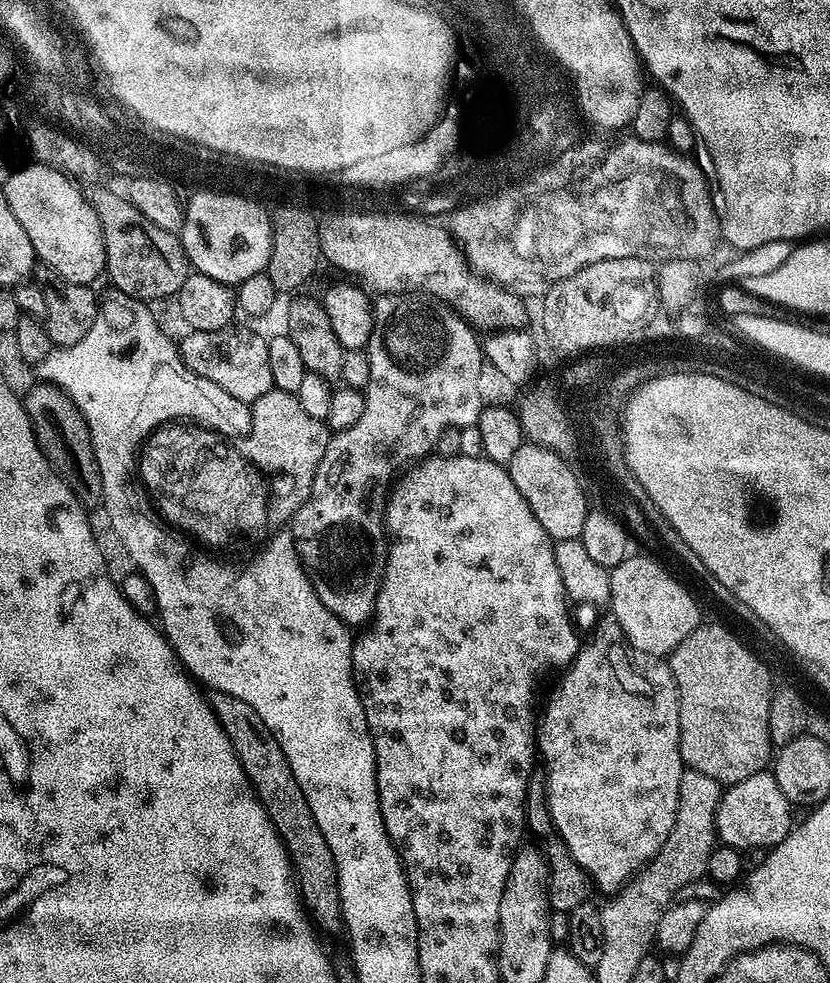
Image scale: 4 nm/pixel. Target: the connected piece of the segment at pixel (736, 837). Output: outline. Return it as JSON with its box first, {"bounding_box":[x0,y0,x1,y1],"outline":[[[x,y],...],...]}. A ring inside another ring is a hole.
{"bounding_box":[716,770,794,850],"outline":[[[765,770],[731,785],[721,795],[716,811],[716,835],[719,843],[737,850],[745,848],[771,849],[781,844],[794,827],[794,805],[778,786],[775,775]]]}

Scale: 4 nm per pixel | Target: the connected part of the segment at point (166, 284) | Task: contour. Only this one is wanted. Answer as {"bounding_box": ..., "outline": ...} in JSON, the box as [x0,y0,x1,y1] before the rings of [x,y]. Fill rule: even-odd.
{"bounding_box":[90,187,190,302],"outline":[[[97,187],[91,193],[90,199],[94,210],[98,214],[98,220],[102,222],[102,232],[106,242],[106,276],[112,279],[112,284],[117,293],[122,296],[129,296],[135,300],[153,302],[152,300],[164,300],[175,297],[180,291],[182,282],[190,274],[188,255],[182,246],[179,235],[170,230],[162,230],[162,226],[154,226],[142,210],[138,210],[128,201],[127,195],[111,192],[108,188]]]}

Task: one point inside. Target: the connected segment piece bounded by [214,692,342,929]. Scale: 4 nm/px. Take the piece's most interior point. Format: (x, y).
(261, 758)

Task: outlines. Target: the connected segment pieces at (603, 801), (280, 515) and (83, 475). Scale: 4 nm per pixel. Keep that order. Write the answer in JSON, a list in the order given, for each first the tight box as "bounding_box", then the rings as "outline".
[{"bounding_box":[538,618,686,894],"outline":[[[607,618],[600,624],[600,636],[585,643],[576,653],[575,660],[563,673],[564,681],[560,689],[548,700],[548,709],[543,709],[542,719],[538,724],[538,752],[548,763],[548,812],[552,815],[552,824],[560,835],[562,843],[568,847],[572,860],[581,868],[583,875],[591,880],[597,889],[607,894],[615,894],[658,853],[666,842],[670,830],[674,826],[674,818],[678,810],[678,786],[682,782],[682,774],[686,765],[680,753],[680,695],[676,692],[676,683],[672,677],[672,669],[667,663],[652,662],[649,668],[640,669],[636,665],[637,657],[627,640],[624,632],[618,626],[615,618]]]},{"bounding_box":[242,387,330,526],"outline":[[[273,387],[250,407],[252,428],[243,441],[242,451],[245,458],[266,477],[266,488],[270,493],[268,524],[284,526],[310,498],[314,474],[322,462],[322,454],[326,454],[330,429],[325,421],[306,414],[294,392],[283,392]]]},{"bounding_box":[23,383,104,509],"outline":[[[33,383],[28,393],[23,393],[24,409],[32,419],[36,430],[36,441],[48,459],[52,469],[68,484],[68,489],[80,499],[85,509],[99,505],[104,499],[102,474],[98,470],[98,458],[94,458],[94,446],[86,418],[74,406],[74,402],[57,384]]]}]

